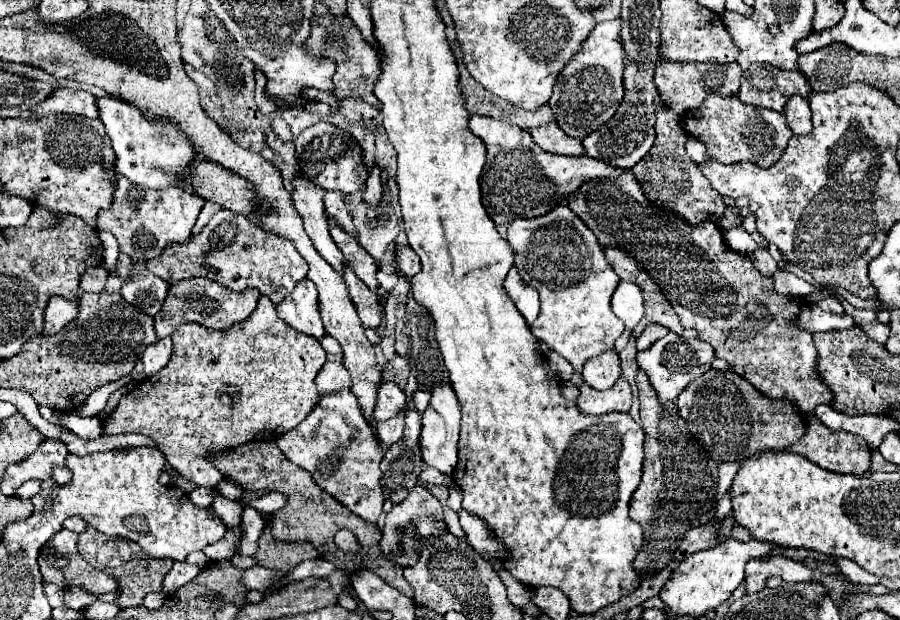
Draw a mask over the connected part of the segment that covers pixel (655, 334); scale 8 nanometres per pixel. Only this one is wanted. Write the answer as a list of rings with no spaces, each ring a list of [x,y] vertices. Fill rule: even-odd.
[[[651,324],[651,326],[647,326],[643,332],[641,332],[641,336],[637,338],[637,350],[645,350],[645,348],[649,348],[655,340],[659,340],[659,338],[663,338],[663,336],[667,336],[669,334],[669,330],[667,328],[663,328],[661,324]]]

